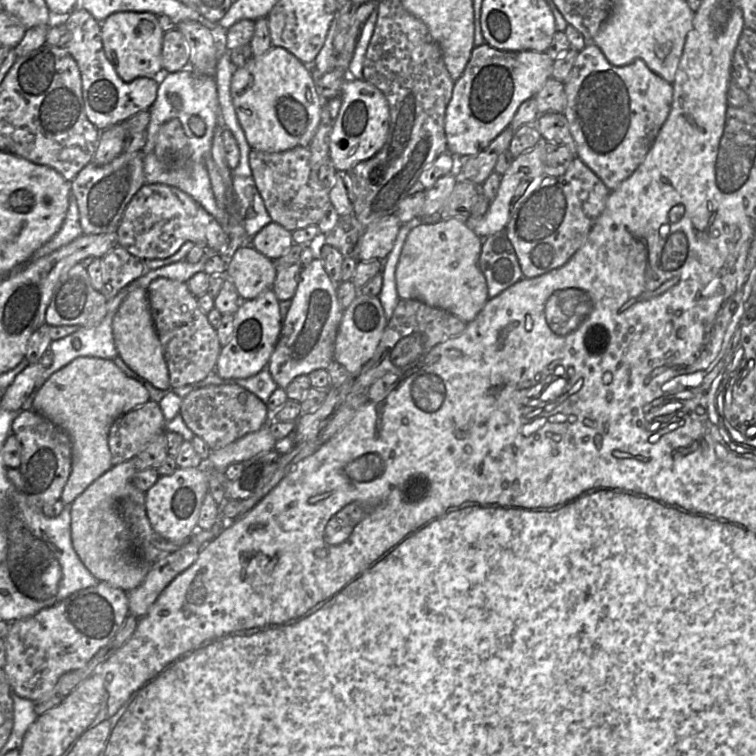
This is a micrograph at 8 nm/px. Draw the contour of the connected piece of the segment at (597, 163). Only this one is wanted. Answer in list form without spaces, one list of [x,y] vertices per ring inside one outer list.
[[[592,42],[578,52],[567,80],[564,82],[566,106],[564,116],[576,145],[578,157],[613,191],[643,162],[672,106],[672,84],[651,71],[644,61],[635,59],[624,66],[614,66]]]

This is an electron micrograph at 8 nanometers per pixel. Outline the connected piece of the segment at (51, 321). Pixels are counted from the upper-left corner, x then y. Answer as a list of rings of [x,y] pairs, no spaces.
[[[81,262],[66,270],[56,284],[45,313],[45,323],[52,326],[93,327],[106,315],[107,299],[92,286],[87,269]]]

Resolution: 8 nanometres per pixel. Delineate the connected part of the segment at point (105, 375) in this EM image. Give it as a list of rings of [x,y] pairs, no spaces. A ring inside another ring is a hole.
[[[89,356],[77,357],[55,371],[37,390],[31,410],[52,421],[71,439],[71,472],[60,497],[65,506],[113,466],[108,434],[114,421],[149,400],[144,385],[127,376],[112,359]]]

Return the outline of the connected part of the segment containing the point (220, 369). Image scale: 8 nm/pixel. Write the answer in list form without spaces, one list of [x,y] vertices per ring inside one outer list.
[[[272,288],[251,300],[241,300],[234,313],[233,332],[226,345],[221,347],[215,372],[223,379],[249,378],[268,366],[278,342],[283,319],[279,300]]]

